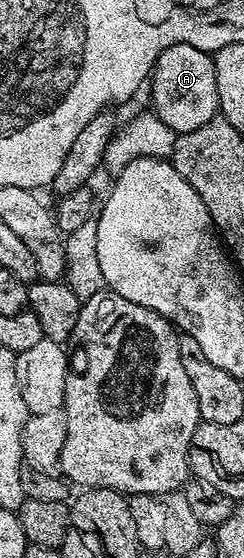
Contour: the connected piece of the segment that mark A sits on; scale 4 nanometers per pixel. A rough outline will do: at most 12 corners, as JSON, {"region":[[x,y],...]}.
{"region":[[188,43],[159,55],[152,110],[176,134],[219,111],[214,58]]}

